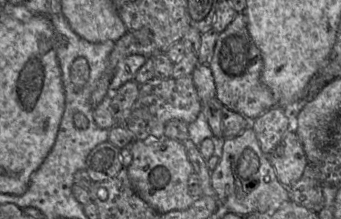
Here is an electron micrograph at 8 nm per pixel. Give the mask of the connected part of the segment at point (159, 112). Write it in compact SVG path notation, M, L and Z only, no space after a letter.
M191 75L181 78L153 78L140 85L138 98L123 126L133 134L134 140L155 140L164 137L164 129L168 121L182 120L190 124L196 120L200 112L201 100Z

